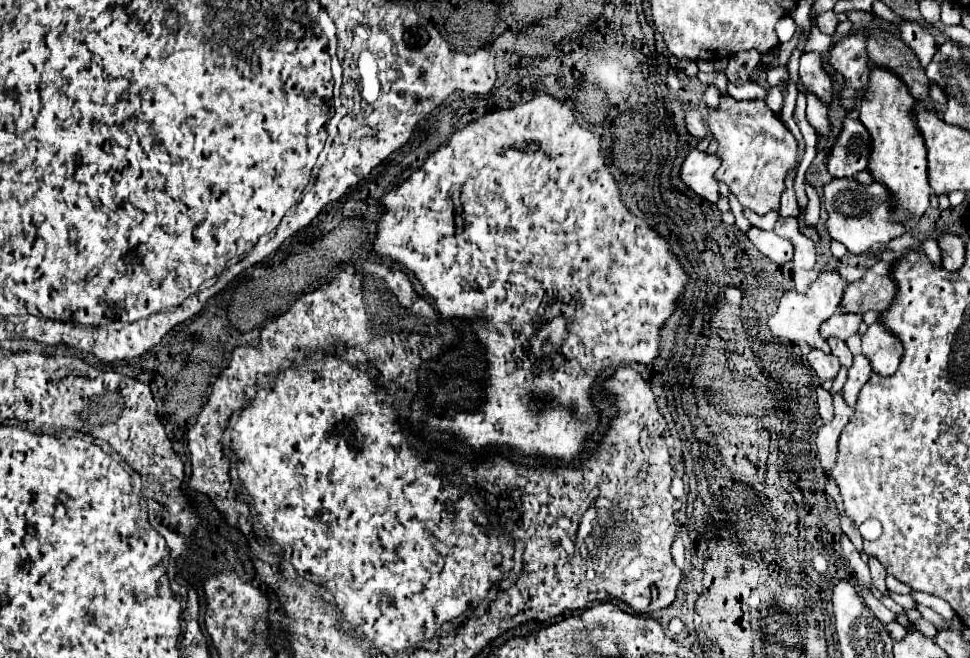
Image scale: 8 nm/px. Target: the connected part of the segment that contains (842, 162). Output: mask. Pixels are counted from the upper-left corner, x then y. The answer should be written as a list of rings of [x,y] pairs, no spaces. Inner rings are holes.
[[[844,118],[844,128],[840,138],[832,146],[828,158],[828,172],[834,178],[852,178],[856,172],[868,170],[868,154],[872,152],[872,142],[868,140],[868,130],[858,118]]]

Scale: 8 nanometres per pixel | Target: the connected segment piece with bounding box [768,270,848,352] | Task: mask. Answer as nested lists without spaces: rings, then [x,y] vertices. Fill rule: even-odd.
[[[824,270],[818,274],[818,278],[812,282],[812,286],[806,292],[796,292],[796,290],[784,292],[784,296],[778,302],[778,310],[768,320],[772,334],[776,338],[784,338],[788,342],[802,342],[802,338],[804,338],[802,332],[804,332],[808,336],[808,338],[804,338],[806,344],[810,344],[812,348],[820,348],[824,352],[831,352],[828,340],[824,340],[820,336],[820,324],[838,312],[846,286],[848,286],[846,280],[840,278],[840,274],[836,270]]]

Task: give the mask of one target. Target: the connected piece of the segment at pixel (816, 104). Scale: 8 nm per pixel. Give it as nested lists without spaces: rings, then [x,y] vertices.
[[[808,94],[808,122],[818,132],[818,136],[828,136],[832,132],[832,124],[828,118],[828,106],[814,94]]]

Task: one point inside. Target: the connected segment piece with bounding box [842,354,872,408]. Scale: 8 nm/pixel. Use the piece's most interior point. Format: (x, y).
(858, 374)

